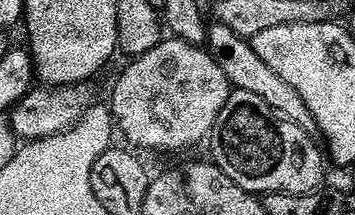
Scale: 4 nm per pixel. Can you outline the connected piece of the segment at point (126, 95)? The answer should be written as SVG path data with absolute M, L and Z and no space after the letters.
M164 38L158 46L154 46L154 50L150 50L150 54L135 57L129 64L132 65L117 78L116 85L112 88L110 107L119 135L121 132L133 149L145 148L148 152L184 152L203 140L205 143L211 137L218 122L218 114L222 114L222 106L226 106L234 90L226 74L222 74L222 66L218 66L211 52L175 38Z

